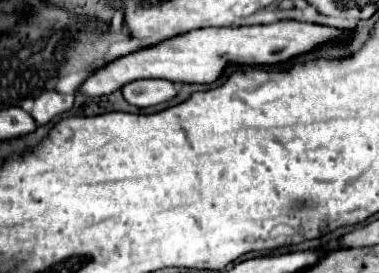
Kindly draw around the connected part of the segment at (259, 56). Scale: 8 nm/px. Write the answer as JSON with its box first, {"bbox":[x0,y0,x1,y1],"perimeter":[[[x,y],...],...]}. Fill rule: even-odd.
{"bbox":[80,20,350,96],"perimeter":[[[282,20],[266,26],[238,26],[238,28],[206,28],[192,30],[188,34],[170,38],[158,46],[144,48],[132,52],[112,64],[106,64],[102,70],[90,76],[80,86],[80,92],[86,96],[104,96],[114,90],[126,86],[132,80],[142,78],[166,78],[170,82],[186,82],[186,84],[210,84],[216,82],[228,64],[242,66],[272,66],[280,62],[288,62],[290,58],[308,54],[324,44],[342,42],[350,38],[348,30],[338,30],[320,24],[304,24],[294,20]]]}

